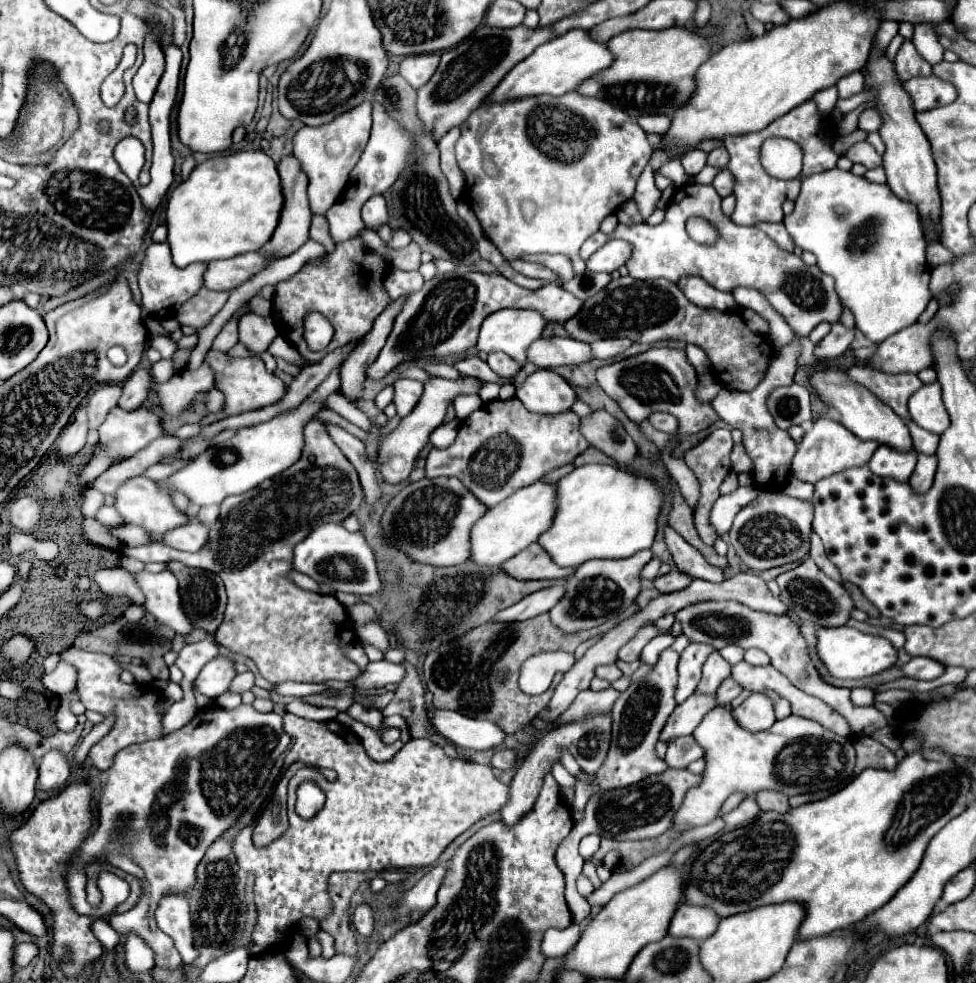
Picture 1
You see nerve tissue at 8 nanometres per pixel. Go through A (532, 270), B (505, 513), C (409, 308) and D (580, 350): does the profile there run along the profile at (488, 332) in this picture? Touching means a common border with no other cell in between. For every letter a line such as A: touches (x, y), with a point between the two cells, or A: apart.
A: apart
B: apart
C: touches (512, 308)
D: touches (529, 346)

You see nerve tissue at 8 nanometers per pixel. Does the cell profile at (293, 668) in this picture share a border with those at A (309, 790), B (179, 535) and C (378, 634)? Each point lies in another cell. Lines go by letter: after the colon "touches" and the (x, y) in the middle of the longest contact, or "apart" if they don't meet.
A: apart
B: touches (206, 543)
C: touches (355, 633)

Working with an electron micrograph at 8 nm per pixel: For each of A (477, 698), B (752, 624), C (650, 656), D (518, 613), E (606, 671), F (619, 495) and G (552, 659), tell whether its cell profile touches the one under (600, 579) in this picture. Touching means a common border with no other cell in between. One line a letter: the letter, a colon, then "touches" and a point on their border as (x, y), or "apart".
A: touches (586, 629)
B: apart
C: apart
D: touches (560, 597)
E: apart
F: touches (613, 558)
G: apart

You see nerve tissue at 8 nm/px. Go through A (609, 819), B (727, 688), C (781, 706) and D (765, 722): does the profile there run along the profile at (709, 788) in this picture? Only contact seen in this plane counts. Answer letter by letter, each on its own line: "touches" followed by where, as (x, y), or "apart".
A: touches (682, 800)
B: touches (721, 706)
C: touches (784, 717)
D: touches (748, 729)

